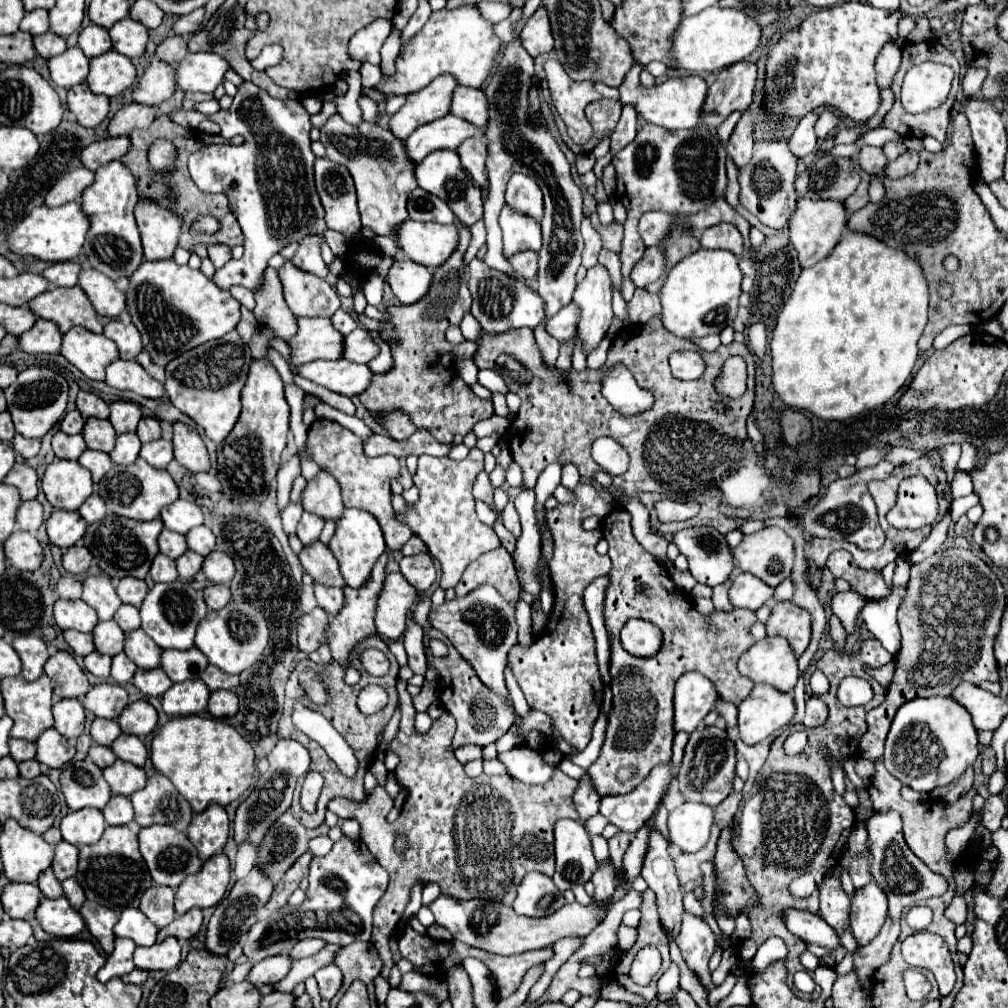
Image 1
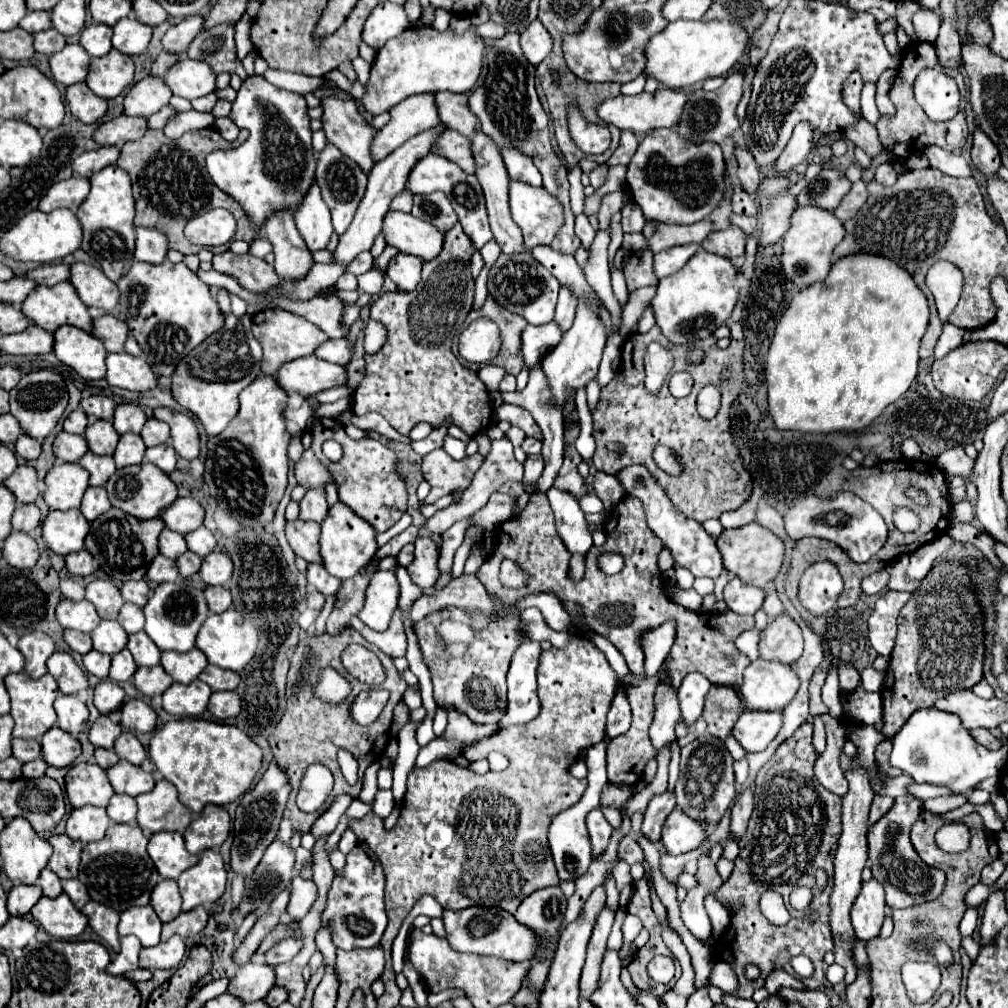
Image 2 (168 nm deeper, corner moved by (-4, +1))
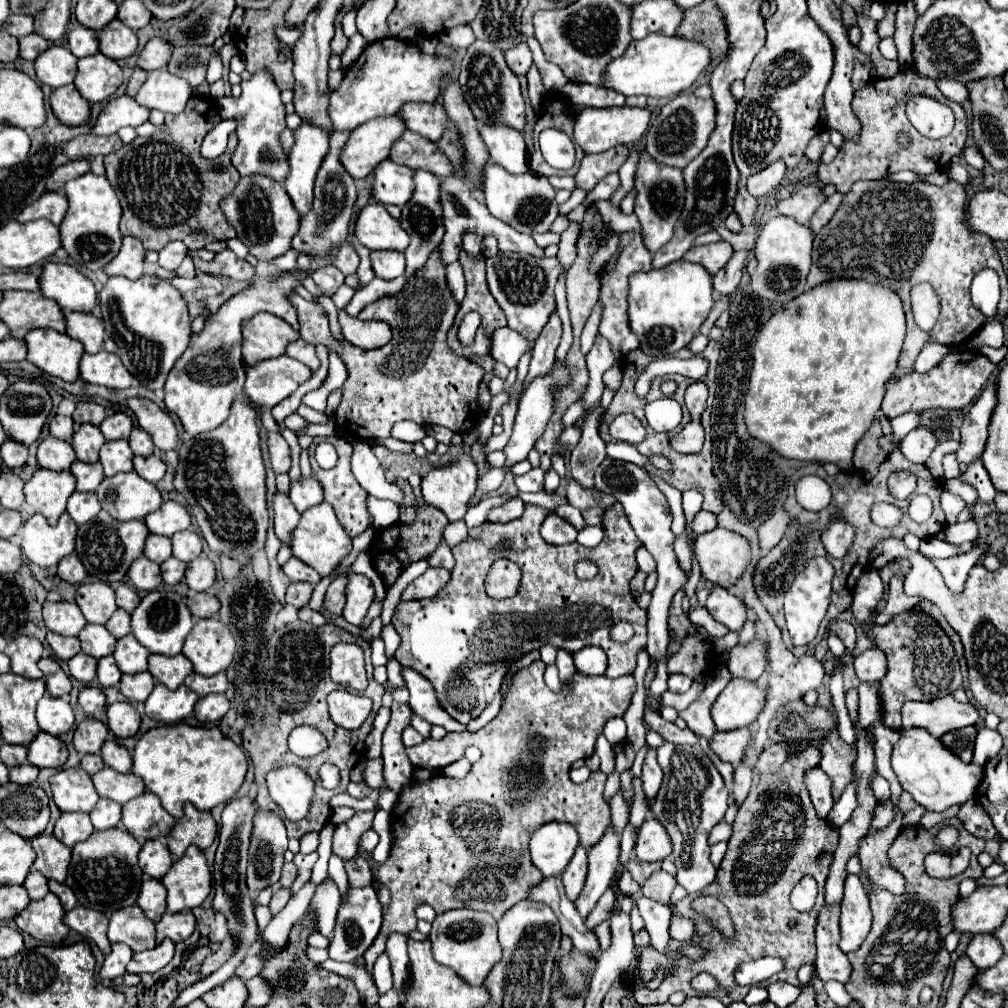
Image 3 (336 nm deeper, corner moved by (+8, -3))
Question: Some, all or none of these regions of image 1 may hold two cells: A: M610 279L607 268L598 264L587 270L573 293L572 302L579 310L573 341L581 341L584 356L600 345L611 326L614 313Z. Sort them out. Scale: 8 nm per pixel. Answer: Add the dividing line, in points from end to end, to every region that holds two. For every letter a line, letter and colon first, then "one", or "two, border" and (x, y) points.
A: one

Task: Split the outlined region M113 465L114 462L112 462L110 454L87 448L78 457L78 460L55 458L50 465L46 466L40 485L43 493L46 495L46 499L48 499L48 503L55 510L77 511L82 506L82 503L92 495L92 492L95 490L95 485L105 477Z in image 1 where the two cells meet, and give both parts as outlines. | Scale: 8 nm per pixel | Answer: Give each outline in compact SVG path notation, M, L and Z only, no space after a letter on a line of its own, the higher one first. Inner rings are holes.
M88 448L78 457L77 463L91 473L94 485L97 485L114 465L112 458L110 458L110 454L102 451L90 450Z
M55 458L41 480L43 493L55 510L77 511L95 490L91 473L77 460Z

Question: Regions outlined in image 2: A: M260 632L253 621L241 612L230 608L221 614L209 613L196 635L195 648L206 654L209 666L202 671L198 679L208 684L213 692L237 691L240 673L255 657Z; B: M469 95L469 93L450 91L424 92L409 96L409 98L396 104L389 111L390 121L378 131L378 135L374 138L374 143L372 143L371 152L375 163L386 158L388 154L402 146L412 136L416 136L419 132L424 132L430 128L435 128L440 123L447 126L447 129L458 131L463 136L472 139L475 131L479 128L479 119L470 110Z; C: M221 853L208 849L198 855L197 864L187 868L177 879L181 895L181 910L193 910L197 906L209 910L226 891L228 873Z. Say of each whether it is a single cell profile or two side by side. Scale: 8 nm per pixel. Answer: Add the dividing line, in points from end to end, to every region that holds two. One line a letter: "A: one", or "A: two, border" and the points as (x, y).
A: two, border (209, 665), (213, 664), (238, 672)
B: two, border (435, 93), (437, 114), (441, 122)
C: one

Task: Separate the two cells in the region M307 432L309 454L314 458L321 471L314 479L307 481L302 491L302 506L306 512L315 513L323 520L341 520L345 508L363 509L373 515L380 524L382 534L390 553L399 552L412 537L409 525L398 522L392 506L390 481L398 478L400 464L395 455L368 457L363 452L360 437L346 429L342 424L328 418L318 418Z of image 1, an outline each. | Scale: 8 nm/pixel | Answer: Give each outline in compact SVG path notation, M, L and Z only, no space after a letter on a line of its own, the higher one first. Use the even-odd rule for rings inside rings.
M318 418L307 432L309 454L321 470L334 476L341 488L341 497L345 508L363 509L373 515L380 524L382 534L390 553L399 552L402 546L412 537L409 525L398 522L392 506L392 489L390 481L398 478L400 464L395 455L368 457L363 452L360 437L346 429L342 424L328 418Z
M321 470L314 479L307 481L302 491L303 509L323 520L341 520L345 505L341 497L341 488L334 476Z

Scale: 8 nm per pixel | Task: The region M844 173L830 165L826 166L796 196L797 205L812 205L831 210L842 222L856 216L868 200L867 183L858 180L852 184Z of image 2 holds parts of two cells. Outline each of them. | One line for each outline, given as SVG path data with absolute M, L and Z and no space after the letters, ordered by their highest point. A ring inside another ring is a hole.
M830 165L826 166L796 196L797 205L818 206L831 211L838 209L838 206L852 188L852 182L846 178L844 173L833 169Z
M858 180L852 184L850 192L846 194L846 197L842 200L838 209L834 209L833 213L842 222L850 220L850 217L856 216L860 211L860 208L866 204L868 200L867 183L863 180Z

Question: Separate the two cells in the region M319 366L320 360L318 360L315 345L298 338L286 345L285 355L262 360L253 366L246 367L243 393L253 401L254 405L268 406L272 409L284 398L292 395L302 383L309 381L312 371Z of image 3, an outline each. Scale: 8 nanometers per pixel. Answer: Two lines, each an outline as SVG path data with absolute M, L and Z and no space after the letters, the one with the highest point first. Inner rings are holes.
M298 340L290 341L286 345L285 356L289 356L293 360L298 360L312 371L318 369L320 360L316 353L315 345L309 344L309 341Z
M277 356L246 367L243 393L254 405L275 407L309 381L312 369L289 356Z

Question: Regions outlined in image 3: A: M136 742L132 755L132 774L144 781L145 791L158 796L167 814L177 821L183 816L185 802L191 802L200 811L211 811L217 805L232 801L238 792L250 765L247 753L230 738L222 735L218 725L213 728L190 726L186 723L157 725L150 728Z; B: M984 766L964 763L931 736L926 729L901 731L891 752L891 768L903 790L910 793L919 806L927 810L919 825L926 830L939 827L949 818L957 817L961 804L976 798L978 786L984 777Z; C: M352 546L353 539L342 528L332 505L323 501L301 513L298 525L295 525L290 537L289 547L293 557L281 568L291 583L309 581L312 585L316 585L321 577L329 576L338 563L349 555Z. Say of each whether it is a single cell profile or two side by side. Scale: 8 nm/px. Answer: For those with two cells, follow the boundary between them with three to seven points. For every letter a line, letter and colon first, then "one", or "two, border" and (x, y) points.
A: one
B: two, border (959, 805), (951, 805), (942, 811), (927, 811)
C: two, border (293, 557), (297, 557), (310, 565), (321, 576)

